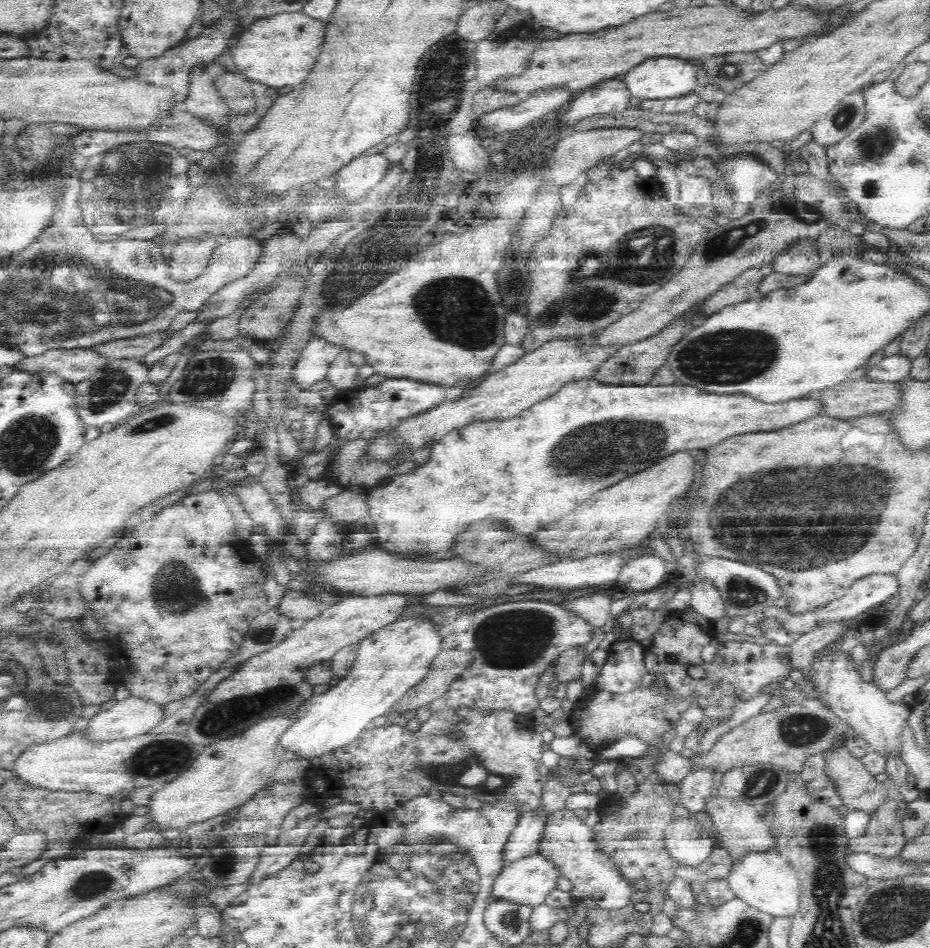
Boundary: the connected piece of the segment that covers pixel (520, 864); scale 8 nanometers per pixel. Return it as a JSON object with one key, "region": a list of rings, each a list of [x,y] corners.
{"region":[[[538,853],[525,856],[501,868],[490,890],[490,902],[538,906],[544,903],[544,896],[556,887],[558,874],[556,867]]]}

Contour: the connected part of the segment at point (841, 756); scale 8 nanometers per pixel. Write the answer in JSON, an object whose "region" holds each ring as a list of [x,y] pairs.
{"region":[[[838,747],[827,752],[828,766],[825,773],[834,779],[838,792],[843,800],[845,810],[867,810],[873,812],[879,805],[885,803],[889,798],[885,795],[882,785],[876,781],[875,775],[871,775],[865,767],[850,754],[849,747]]]}

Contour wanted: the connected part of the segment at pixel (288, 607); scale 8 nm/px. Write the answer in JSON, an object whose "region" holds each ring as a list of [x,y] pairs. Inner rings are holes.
{"region":[[[287,589],[275,610],[296,622],[303,622],[319,616],[323,606],[302,591]]]}

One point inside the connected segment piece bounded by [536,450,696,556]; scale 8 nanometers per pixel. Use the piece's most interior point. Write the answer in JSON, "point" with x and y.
{"point":[623,514]}

